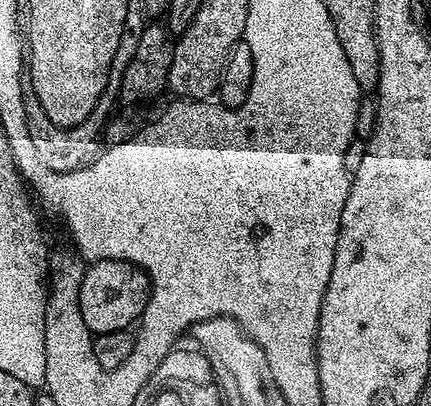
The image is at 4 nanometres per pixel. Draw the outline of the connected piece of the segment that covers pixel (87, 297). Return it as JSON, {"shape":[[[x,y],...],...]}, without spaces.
{"shape":[[[107,259],[94,261],[86,268],[83,287],[79,287],[79,311],[83,311],[83,323],[87,323],[90,333],[128,330],[145,312],[148,303],[149,277],[137,265]]]}

